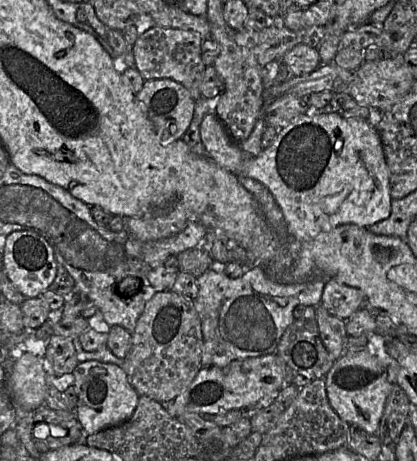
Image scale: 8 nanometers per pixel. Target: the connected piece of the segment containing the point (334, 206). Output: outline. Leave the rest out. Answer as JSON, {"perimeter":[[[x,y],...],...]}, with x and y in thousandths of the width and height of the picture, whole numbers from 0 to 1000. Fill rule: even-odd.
{"perimeter":[[[516,245],[487,256],[480,295],[499,341],[523,360],[566,382],[604,386],[643,408],[681,466],[693,510],[712,521],[748,521],[823,486],[885,495],[938,464],[933,367],[911,293],[882,260],[825,256],[815,245],[727,249],[671,280],[655,310],[614,341],[578,325]]]}

